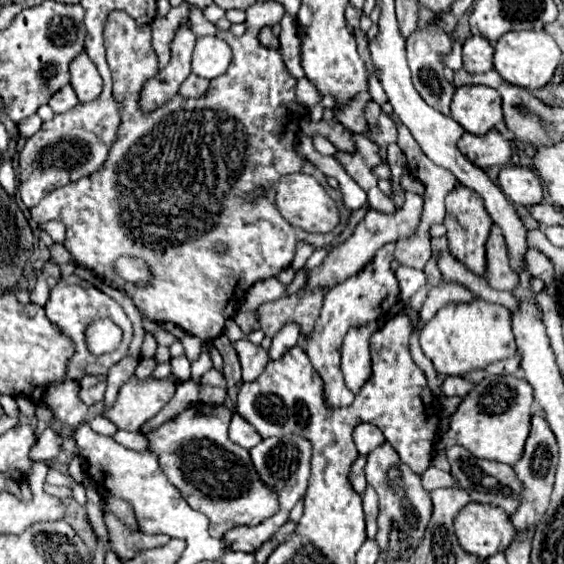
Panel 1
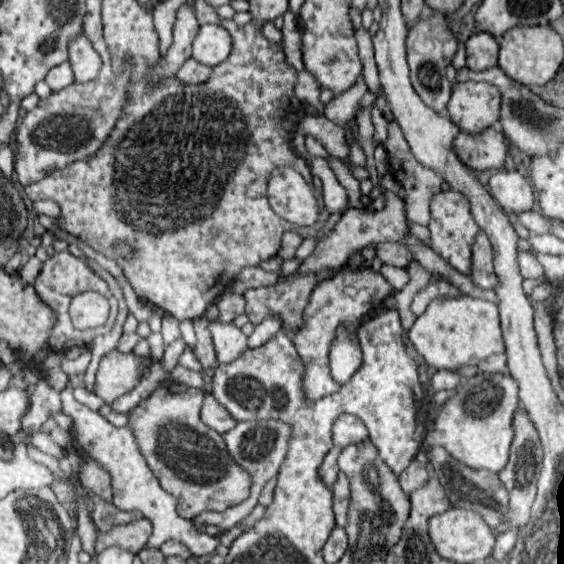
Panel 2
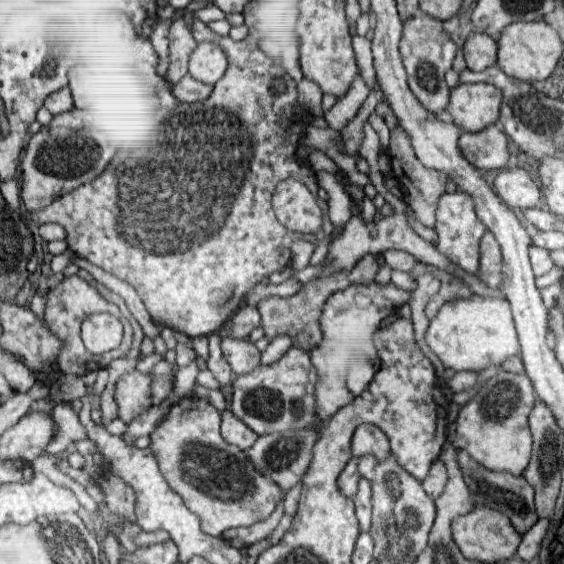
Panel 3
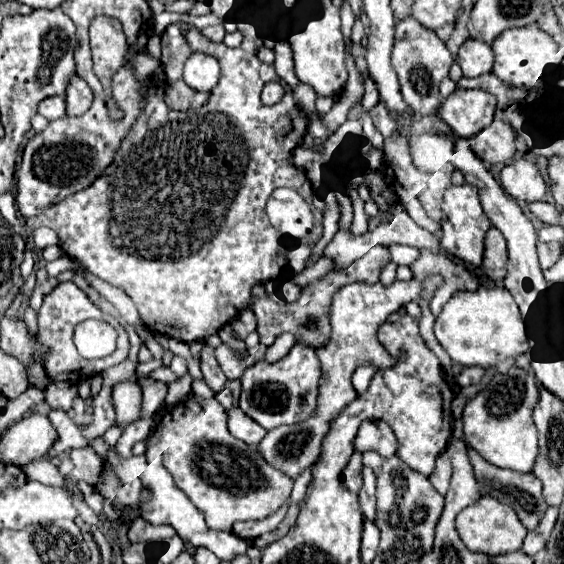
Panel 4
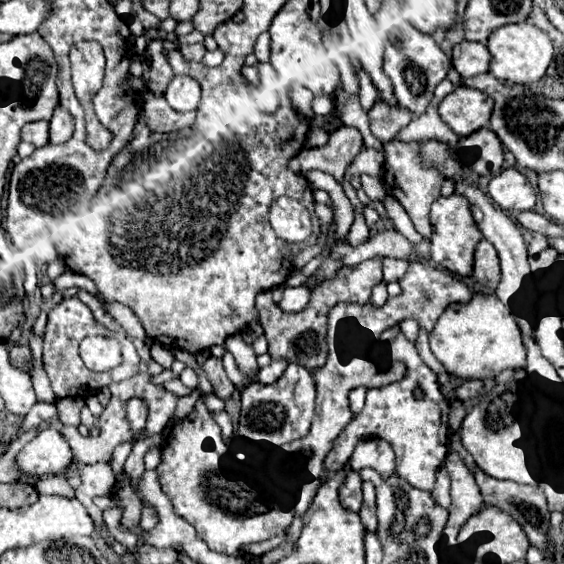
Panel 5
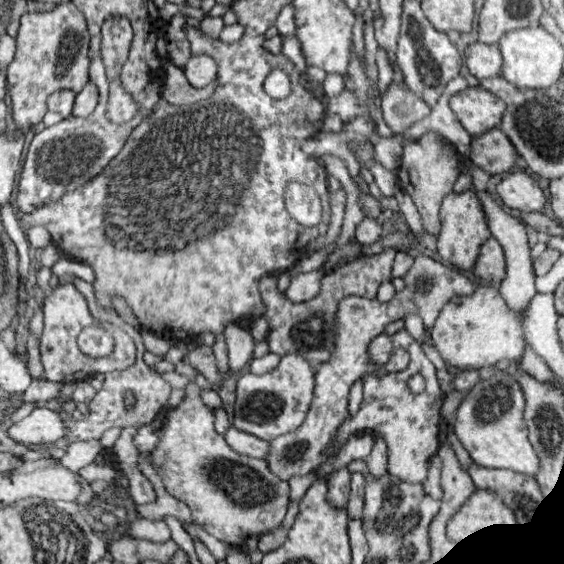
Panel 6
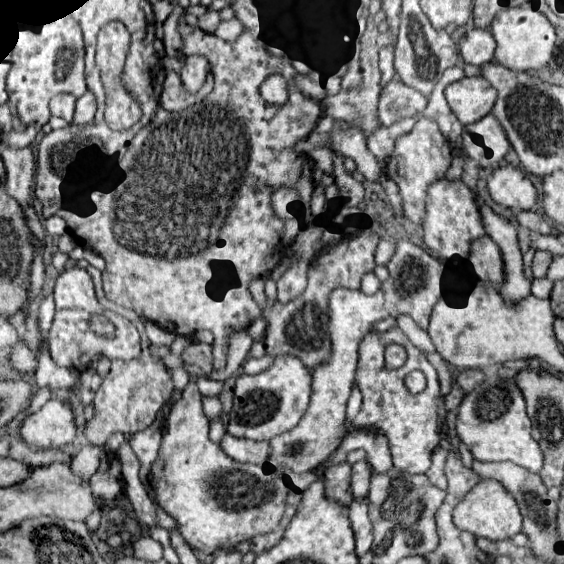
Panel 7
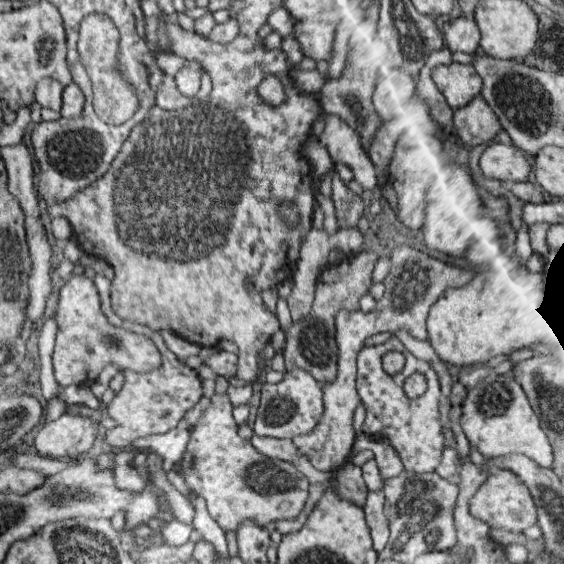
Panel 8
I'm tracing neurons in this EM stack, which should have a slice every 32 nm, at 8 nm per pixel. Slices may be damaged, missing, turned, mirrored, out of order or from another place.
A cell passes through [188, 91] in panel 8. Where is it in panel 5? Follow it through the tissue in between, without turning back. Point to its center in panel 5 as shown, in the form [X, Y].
[183, 94]

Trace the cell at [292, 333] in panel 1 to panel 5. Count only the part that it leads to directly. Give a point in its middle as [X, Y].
[270, 375]

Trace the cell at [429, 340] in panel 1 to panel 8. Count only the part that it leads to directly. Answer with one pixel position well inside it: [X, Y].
[488, 319]

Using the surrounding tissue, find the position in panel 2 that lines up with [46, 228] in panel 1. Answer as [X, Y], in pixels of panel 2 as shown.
[42, 207]

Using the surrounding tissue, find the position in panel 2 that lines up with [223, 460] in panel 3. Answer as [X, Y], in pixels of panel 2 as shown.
[202, 444]

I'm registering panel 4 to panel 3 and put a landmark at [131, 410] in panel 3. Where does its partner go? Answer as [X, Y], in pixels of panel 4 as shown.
[125, 416]

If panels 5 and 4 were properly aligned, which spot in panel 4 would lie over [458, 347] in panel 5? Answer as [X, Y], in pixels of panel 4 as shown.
[463, 335]

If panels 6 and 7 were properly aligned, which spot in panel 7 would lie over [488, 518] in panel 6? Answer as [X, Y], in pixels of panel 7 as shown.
[491, 509]

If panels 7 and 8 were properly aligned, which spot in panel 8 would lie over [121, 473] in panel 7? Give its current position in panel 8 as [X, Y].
[144, 468]

